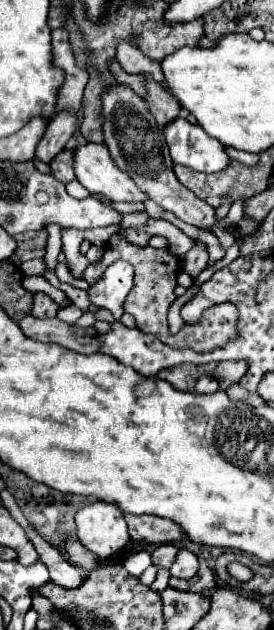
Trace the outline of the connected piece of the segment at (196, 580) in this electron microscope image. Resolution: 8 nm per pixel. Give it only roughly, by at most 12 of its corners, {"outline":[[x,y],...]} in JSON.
{"outline":[[204,557],[192,579],[171,577],[169,586],[202,593],[212,589],[212,569]]}

